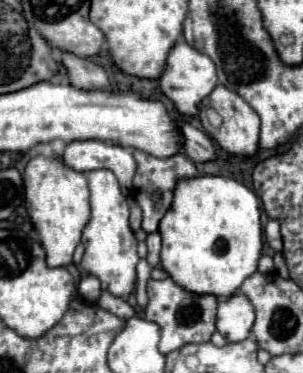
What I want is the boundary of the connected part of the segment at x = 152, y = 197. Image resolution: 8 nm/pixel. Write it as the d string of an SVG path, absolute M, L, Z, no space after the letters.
M133 149L133 157L137 159L137 173L135 173L135 179L133 179L133 195L143 209L143 225L141 227L143 227L145 233L153 233L153 231L157 231L161 217L165 215L165 211L171 205L177 179L197 175L197 169L195 169L193 161L189 161L183 153L177 153L177 155L167 157L167 159L159 159L159 157L153 157L145 151Z

